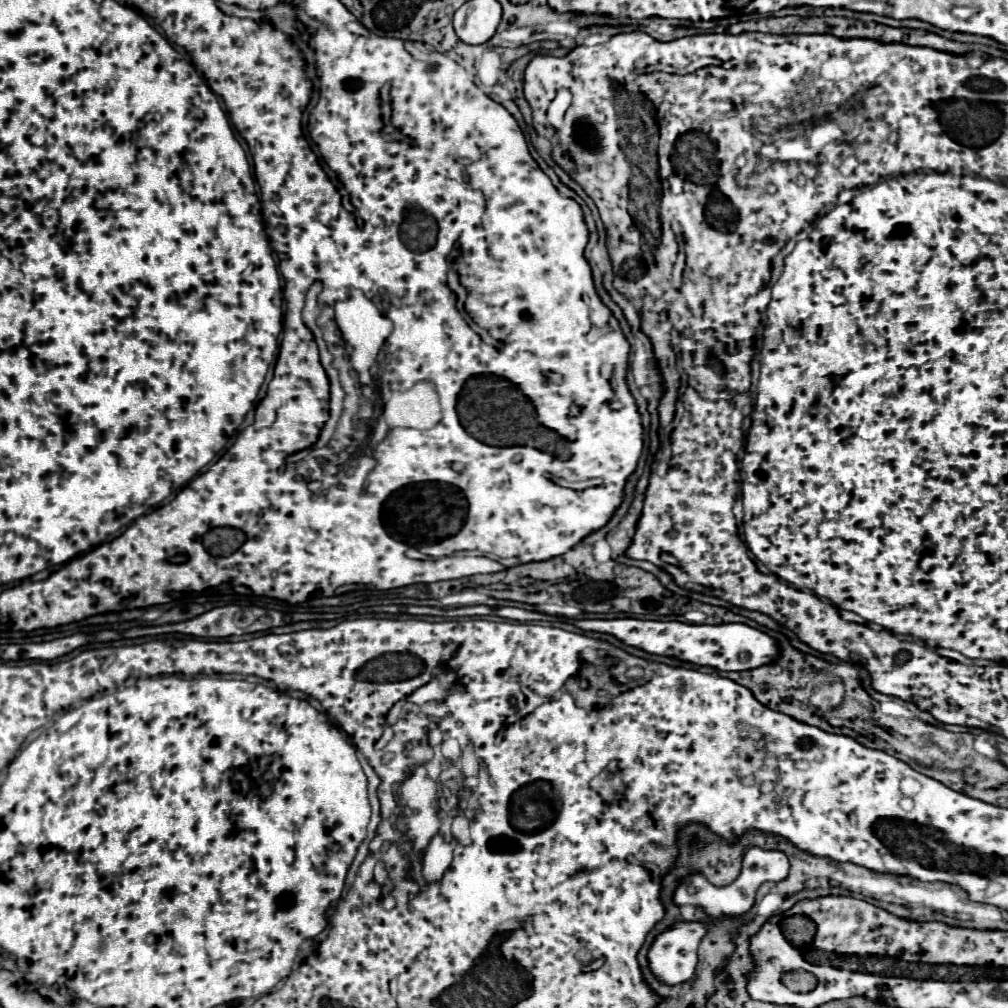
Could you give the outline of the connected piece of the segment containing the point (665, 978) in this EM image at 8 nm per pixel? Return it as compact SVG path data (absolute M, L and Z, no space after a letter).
M676 921L668 931L656 935L648 949L648 967L664 985L678 985L694 975L696 947L704 937L702 923Z

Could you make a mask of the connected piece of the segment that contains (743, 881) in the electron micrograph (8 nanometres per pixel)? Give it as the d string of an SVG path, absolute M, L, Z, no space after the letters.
M750 847L744 855L742 873L732 885L716 887L710 881L706 881L706 877L702 873L692 873L690 877L680 879L678 887L674 889L672 901L674 901L674 905L700 905L706 909L706 913L710 917L742 915L752 907L756 892L764 881L782 881L786 875L788 875L788 857L782 851L766 851L760 847Z

